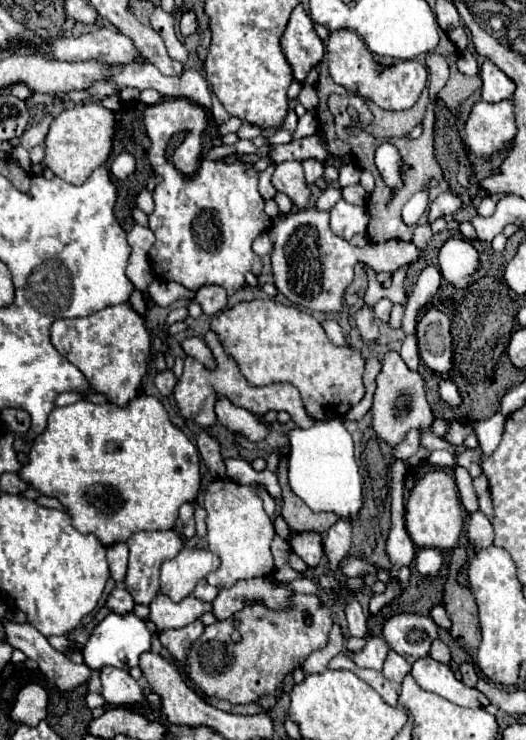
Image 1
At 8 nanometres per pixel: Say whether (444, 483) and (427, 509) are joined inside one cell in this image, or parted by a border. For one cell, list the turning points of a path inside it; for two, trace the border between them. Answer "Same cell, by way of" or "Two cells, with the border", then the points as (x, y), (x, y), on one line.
Same cell, by way of (432, 508)

